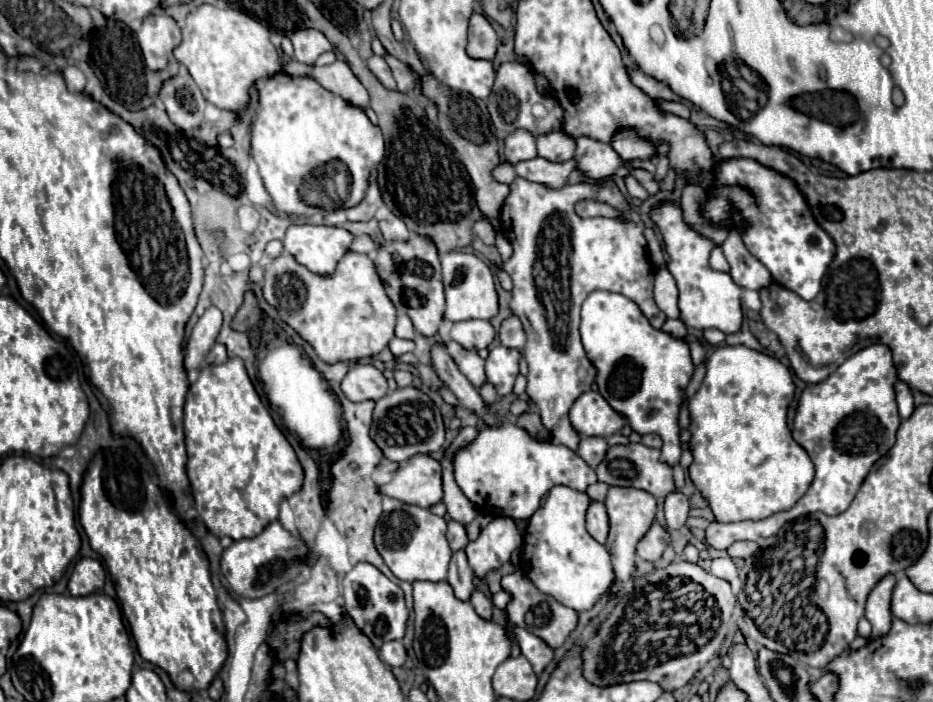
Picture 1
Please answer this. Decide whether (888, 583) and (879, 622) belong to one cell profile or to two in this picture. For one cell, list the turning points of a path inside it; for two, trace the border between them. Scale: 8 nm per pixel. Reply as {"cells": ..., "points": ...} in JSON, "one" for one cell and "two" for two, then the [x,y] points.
{"cells":"one","points":[[884,603]]}

